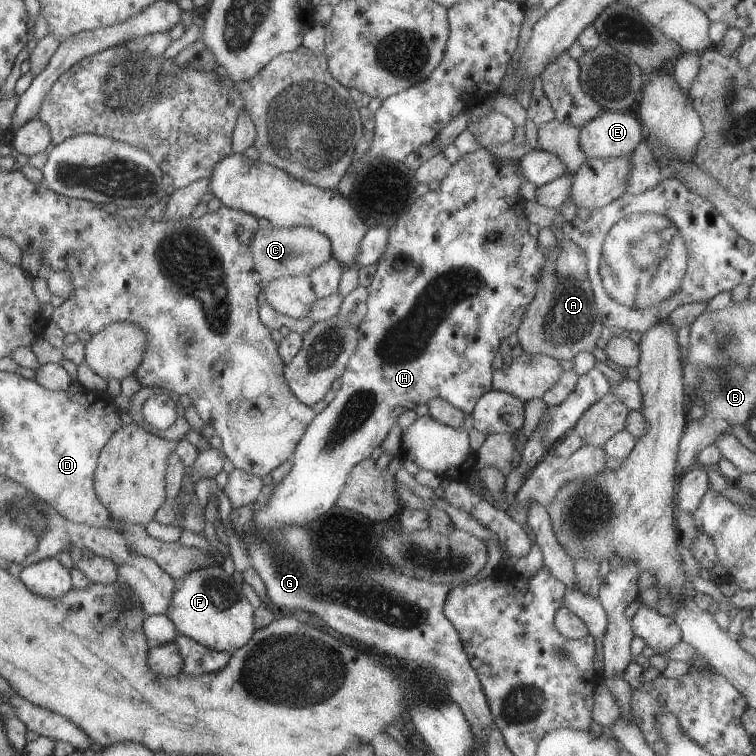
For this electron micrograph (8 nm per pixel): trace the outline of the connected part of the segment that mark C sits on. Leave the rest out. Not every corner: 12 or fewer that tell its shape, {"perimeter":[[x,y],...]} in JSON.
{"perimeter":[[301,226],[250,239],[263,283],[308,276],[332,256],[325,234]]}

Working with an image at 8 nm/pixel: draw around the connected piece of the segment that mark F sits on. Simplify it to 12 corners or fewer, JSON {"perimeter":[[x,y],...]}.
{"perimeter":[[215,564],[175,585],[176,633],[231,655],[256,632],[241,585]]}

